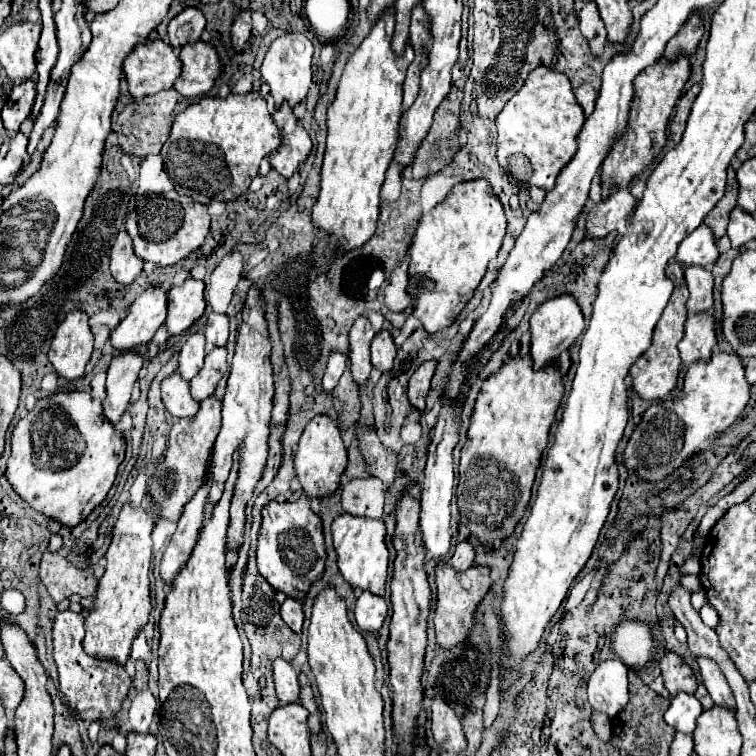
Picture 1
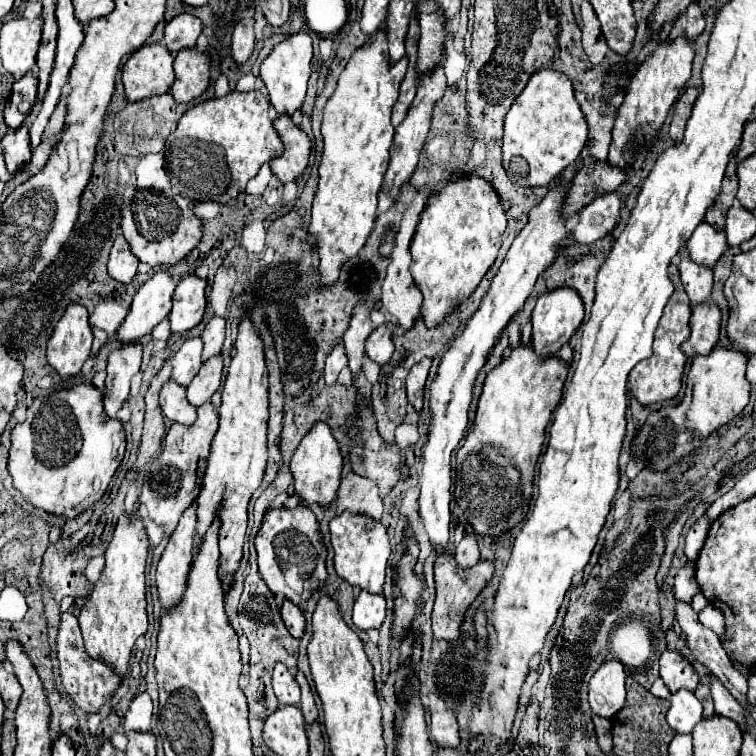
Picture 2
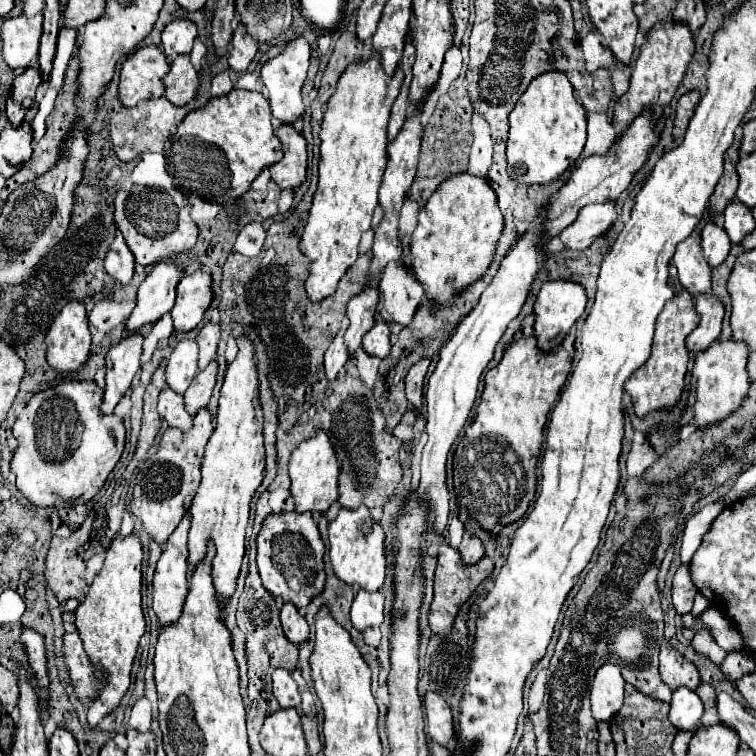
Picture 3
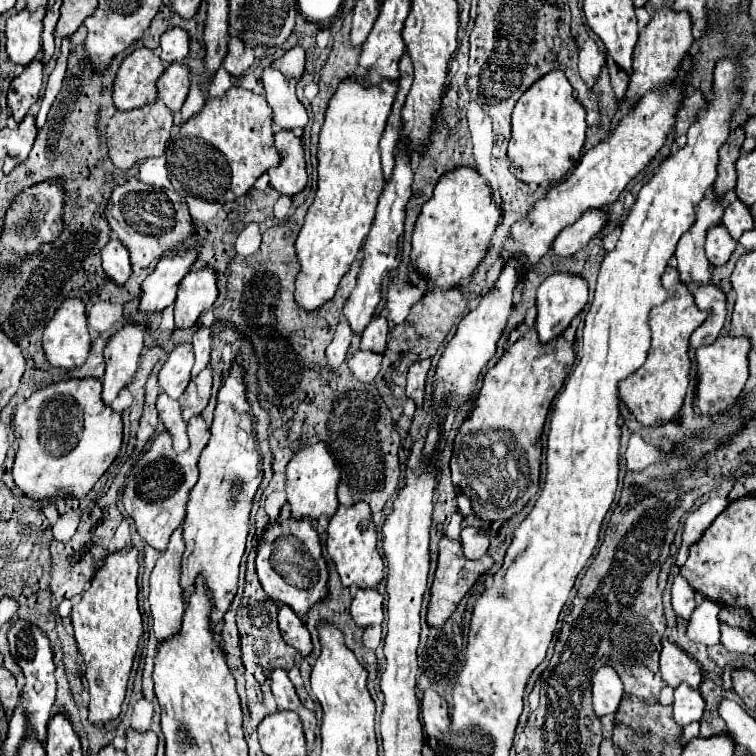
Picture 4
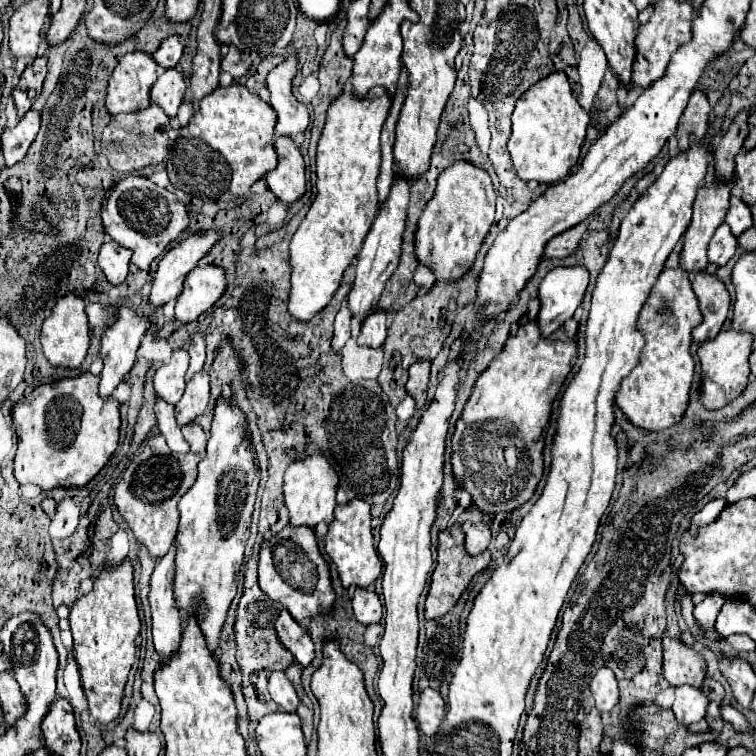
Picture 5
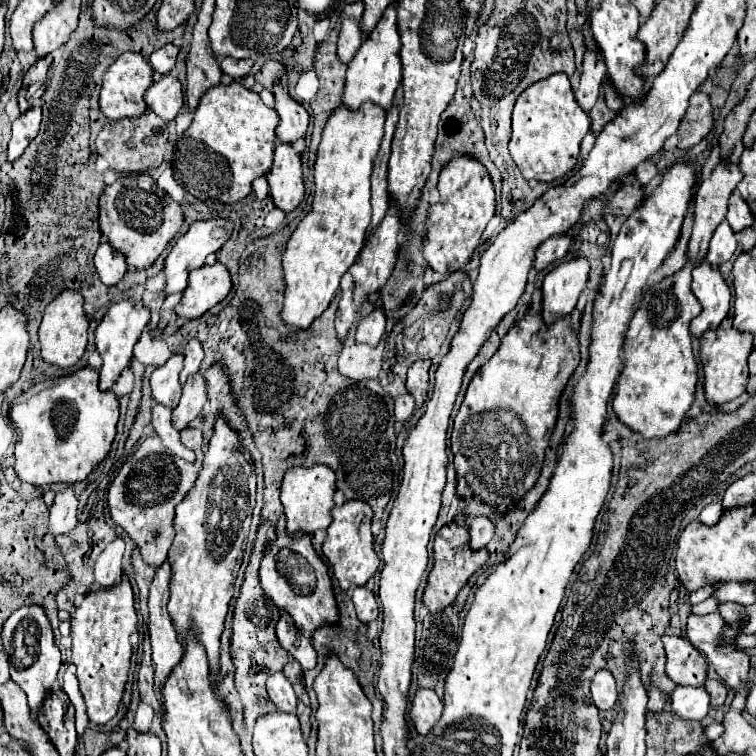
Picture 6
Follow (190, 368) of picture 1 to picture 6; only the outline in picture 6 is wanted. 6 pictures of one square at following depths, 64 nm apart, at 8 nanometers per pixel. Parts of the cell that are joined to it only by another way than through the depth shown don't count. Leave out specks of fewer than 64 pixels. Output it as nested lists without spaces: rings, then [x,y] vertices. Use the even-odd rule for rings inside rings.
[[[174,354],[164,366],[152,372],[150,386],[156,402],[168,408],[176,408],[182,392],[182,384],[180,384],[182,368],[184,368],[184,354]]]

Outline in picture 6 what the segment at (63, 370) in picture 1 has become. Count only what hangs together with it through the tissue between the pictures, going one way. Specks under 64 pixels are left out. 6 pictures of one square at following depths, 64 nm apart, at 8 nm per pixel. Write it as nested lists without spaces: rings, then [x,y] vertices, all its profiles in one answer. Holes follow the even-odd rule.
[[[64,290],[60,296],[56,296],[56,300],[52,300],[52,304],[48,304],[42,324],[40,324],[40,352],[44,362],[48,364],[56,364],[60,368],[72,368],[78,364],[78,360],[84,356],[86,352],[86,344],[88,344],[88,318],[84,314],[84,298],[80,292],[76,290]]]

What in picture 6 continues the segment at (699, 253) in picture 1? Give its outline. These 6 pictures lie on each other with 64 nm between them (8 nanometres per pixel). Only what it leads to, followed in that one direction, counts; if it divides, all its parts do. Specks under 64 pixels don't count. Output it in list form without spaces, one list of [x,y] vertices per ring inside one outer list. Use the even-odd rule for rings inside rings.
[[[722,222],[716,228],[716,232],[714,232],[712,240],[710,240],[710,248],[708,248],[708,254],[706,254],[706,262],[714,264],[714,266],[724,264],[726,260],[730,260],[734,256],[736,246],[738,244],[736,244],[736,238],[734,238],[734,232],[732,232],[730,224],[728,222]]]

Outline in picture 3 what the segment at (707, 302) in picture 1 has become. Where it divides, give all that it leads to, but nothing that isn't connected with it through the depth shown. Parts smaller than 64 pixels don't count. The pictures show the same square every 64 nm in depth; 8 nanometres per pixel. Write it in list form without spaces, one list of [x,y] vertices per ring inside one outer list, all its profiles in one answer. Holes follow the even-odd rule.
[[[692,232],[674,254],[674,266],[678,268],[680,284],[692,294],[704,294],[712,286],[712,268],[706,264],[700,252],[700,232]]]

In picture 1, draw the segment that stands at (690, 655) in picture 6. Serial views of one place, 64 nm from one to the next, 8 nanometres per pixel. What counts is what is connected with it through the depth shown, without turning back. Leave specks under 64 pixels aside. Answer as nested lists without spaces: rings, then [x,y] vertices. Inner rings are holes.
[[[668,652],[660,660],[660,670],[662,670],[664,686],[672,696],[676,696],[678,692],[694,694],[694,690],[698,686],[696,676],[694,676],[694,670],[684,662],[682,656],[678,656],[674,652]]]

